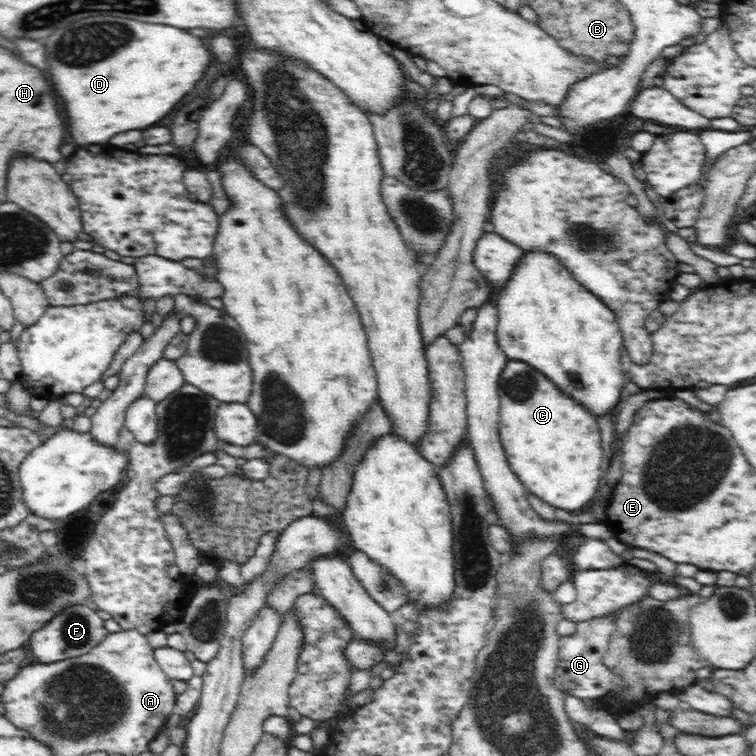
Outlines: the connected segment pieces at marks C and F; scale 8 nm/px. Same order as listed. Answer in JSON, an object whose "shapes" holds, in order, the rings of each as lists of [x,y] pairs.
{"shapes":[[[[507,360],[499,382],[499,437],[510,468],[524,483],[528,492],[545,504],[564,510],[580,510],[596,494],[600,482],[600,466],[604,458],[600,424],[581,404],[557,389],[553,382],[524,361]]],[[[72,605],[64,609],[64,614],[60,614],[60,618],[52,618],[48,626],[32,633],[32,640],[27,642],[27,645],[34,654],[34,658],[43,663],[79,657],[81,654],[90,653],[107,636],[109,632],[104,627],[104,621],[95,610],[87,605]]]]}

